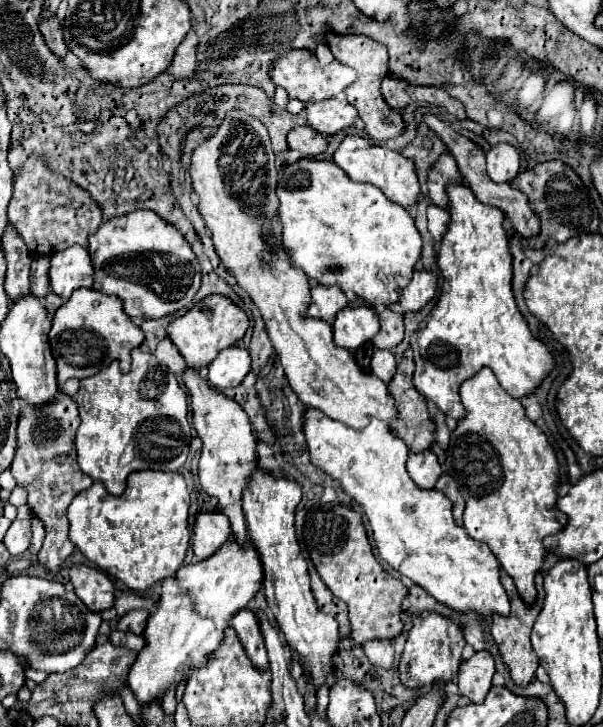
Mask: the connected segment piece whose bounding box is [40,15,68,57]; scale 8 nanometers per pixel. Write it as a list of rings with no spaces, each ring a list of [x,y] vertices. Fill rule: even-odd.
[[[56,15],[42,19],[42,21],[40,21],[40,31],[42,31],[46,43],[50,45],[52,53],[56,53],[58,57],[64,57],[64,55],[68,53],[68,47],[66,47],[66,43],[64,43],[62,31],[60,31],[60,21],[58,21]]]

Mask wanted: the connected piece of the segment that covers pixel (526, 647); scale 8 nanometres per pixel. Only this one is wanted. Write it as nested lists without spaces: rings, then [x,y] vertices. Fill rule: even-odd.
[[[542,573],[536,575],[536,589],[538,589],[538,601],[528,607],[520,597],[518,597],[518,591],[516,589],[508,589],[508,597],[510,597],[510,603],[512,603],[512,615],[510,617],[492,617],[492,637],[500,649],[500,655],[502,655],[502,661],[506,663],[508,667],[508,673],[512,677],[512,681],[520,687],[526,687],[528,683],[534,681],[536,677],[536,669],[538,669],[538,657],[536,653],[532,651],[532,643],[530,643],[530,631],[532,631],[532,625],[542,609],[542,601],[544,601],[544,587],[542,587]]]

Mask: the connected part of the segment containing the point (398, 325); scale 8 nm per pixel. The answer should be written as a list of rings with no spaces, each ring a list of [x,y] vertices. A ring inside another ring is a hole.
[[[384,309],[380,313],[380,331],[378,335],[372,339],[376,349],[394,349],[400,341],[404,339],[404,323],[402,323],[402,315]]]

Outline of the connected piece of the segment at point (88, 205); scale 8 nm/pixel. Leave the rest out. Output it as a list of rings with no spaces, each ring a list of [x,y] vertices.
[[[30,157],[20,167],[10,199],[10,223],[18,229],[30,255],[52,255],[72,245],[88,245],[88,235],[102,225],[102,209],[72,179],[48,169],[44,157]]]

